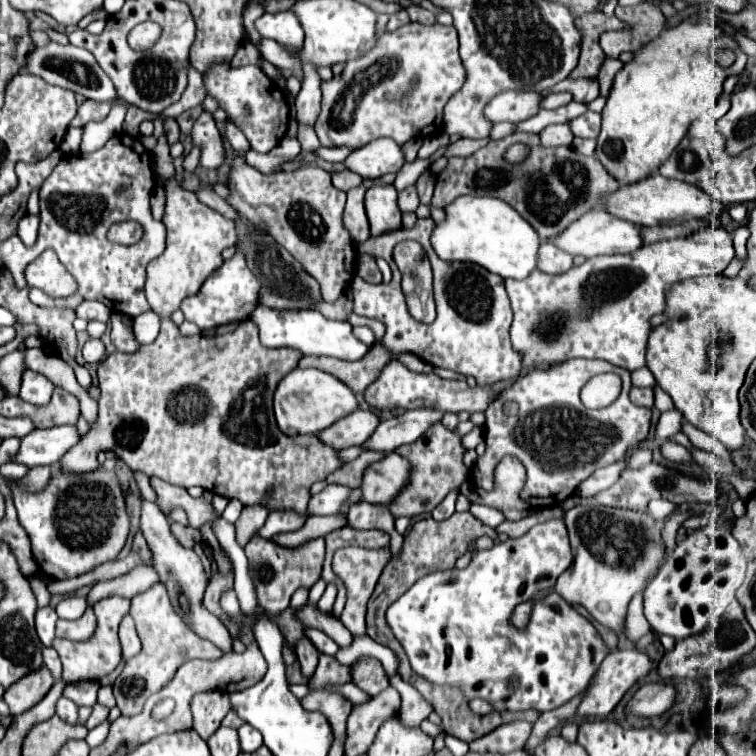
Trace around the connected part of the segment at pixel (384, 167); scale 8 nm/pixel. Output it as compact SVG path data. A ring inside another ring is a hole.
M376 139L354 149L346 159L346 167L364 179L378 179L384 173L396 173L404 165L402 147L394 139Z

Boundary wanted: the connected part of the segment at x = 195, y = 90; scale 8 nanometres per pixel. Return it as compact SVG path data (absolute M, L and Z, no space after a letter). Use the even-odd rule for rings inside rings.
M190 67L190 71L188 71L188 87L186 87L186 91L184 91L182 101L170 105L168 109L164 109L164 111L160 113L160 117L156 117L156 121L154 121L156 131L154 131L154 135L158 137L158 135L162 133L164 119L170 119L170 117L178 117L178 115L182 115L184 111L188 111L188 109L196 107L198 103L202 103L204 97L206 97L204 79L202 79L202 75L200 75L198 71L194 71L194 67Z

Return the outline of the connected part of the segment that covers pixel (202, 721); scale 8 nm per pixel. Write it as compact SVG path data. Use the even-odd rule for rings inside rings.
M208 691L195 695L190 703L194 717L192 729L207 741L220 727L224 715L230 709L228 695L221 691ZM220 711L220 715L218 715Z

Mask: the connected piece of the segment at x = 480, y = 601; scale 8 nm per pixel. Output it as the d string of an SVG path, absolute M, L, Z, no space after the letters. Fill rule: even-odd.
M546 521L534 525L524 537L496 543L492 549L478 551L466 569L436 571L414 583L398 601L386 611L388 627L402 643L412 671L432 685L456 687L470 699L484 699L494 711L552 711L580 695L590 677L596 673L604 657L610 653L596 627L574 611L554 589L556 579L572 563L568 533L564 521ZM548 591L532 607L530 623L524 631L510 625L512 609L532 599L536 593Z

